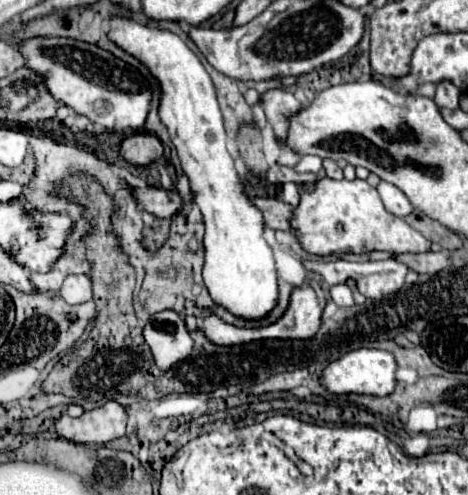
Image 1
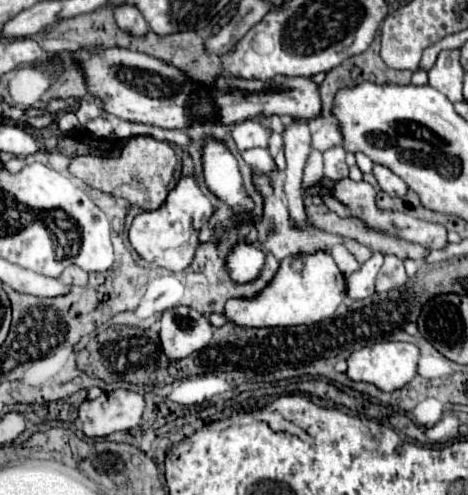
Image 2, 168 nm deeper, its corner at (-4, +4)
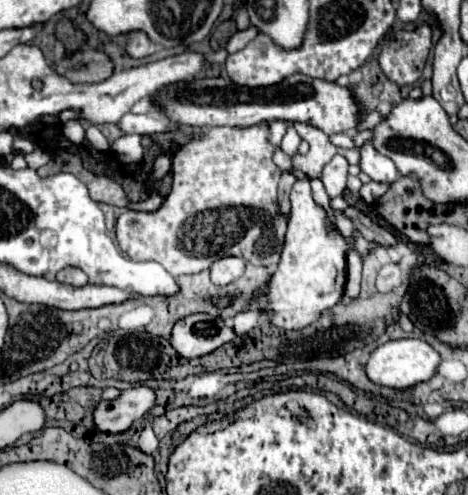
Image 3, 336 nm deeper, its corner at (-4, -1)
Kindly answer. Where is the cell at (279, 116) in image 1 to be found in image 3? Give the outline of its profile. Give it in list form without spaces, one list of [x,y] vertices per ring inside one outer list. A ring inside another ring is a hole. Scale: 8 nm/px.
[[[298,180],[294,184],[290,200],[292,214],[288,220],[282,260],[268,284],[268,304],[264,306],[264,312],[274,326],[298,330],[312,324],[322,310],[332,308],[342,300],[346,282],[346,254],[358,244],[360,234],[354,232],[354,238],[350,240],[338,230],[336,224],[326,220],[326,210],[312,198],[308,180]]]

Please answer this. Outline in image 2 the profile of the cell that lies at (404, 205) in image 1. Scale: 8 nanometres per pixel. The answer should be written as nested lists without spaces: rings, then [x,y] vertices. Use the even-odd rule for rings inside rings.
[[[374,165],[374,177],[378,181],[380,191],[388,193],[390,197],[402,197],[408,191],[406,183],[398,175],[394,175],[390,169],[382,167],[382,165]]]

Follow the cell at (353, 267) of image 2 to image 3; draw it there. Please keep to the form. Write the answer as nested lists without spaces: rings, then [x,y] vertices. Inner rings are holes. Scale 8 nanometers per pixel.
[[[316,178],[316,180],[312,180],[310,182],[312,184],[312,192],[314,192],[314,198],[316,198],[316,202],[320,202],[324,208],[326,208],[326,212],[328,212],[328,220],[330,222],[334,222],[334,218],[332,218],[332,212],[330,212],[330,206],[328,206],[328,194],[326,194],[326,190],[324,190],[324,184]]]

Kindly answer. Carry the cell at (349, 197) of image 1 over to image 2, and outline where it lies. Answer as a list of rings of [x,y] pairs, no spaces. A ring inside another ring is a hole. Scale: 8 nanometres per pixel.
[[[340,179],[338,183],[334,183],[332,187],[332,197],[338,199],[348,211],[350,215],[354,215],[356,219],[362,219],[362,223],[366,223],[366,227],[374,229],[374,231],[382,231],[386,235],[394,235],[400,239],[406,239],[408,243],[418,243],[426,249],[442,249],[446,245],[446,229],[438,223],[428,223],[428,221],[420,221],[416,217],[410,217],[406,213],[400,211],[386,211],[380,209],[376,203],[376,195],[378,195],[378,187],[366,183],[366,181],[352,181],[352,179]]]

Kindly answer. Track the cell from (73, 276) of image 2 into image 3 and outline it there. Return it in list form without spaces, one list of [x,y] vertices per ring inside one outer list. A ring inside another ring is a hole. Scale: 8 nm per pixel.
[[[74,266],[60,270],[58,276],[56,276],[56,280],[62,282],[62,284],[70,284],[70,286],[86,286],[88,284],[86,274],[80,268],[74,268]]]

